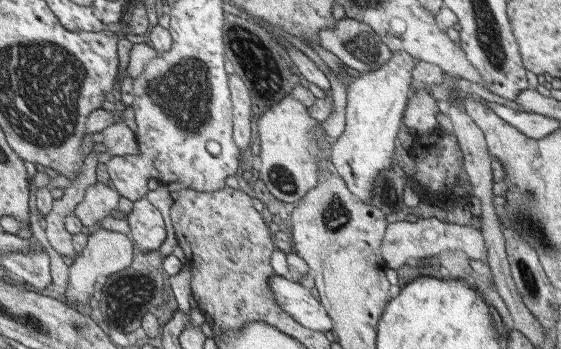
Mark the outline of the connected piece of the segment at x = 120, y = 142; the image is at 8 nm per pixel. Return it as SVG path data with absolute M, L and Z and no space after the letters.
M122 119L117 120L115 124L100 133L103 136L102 144L107 150L106 153L113 156L134 156L141 153L136 134L133 133L133 129L127 127L127 123L124 123Z

